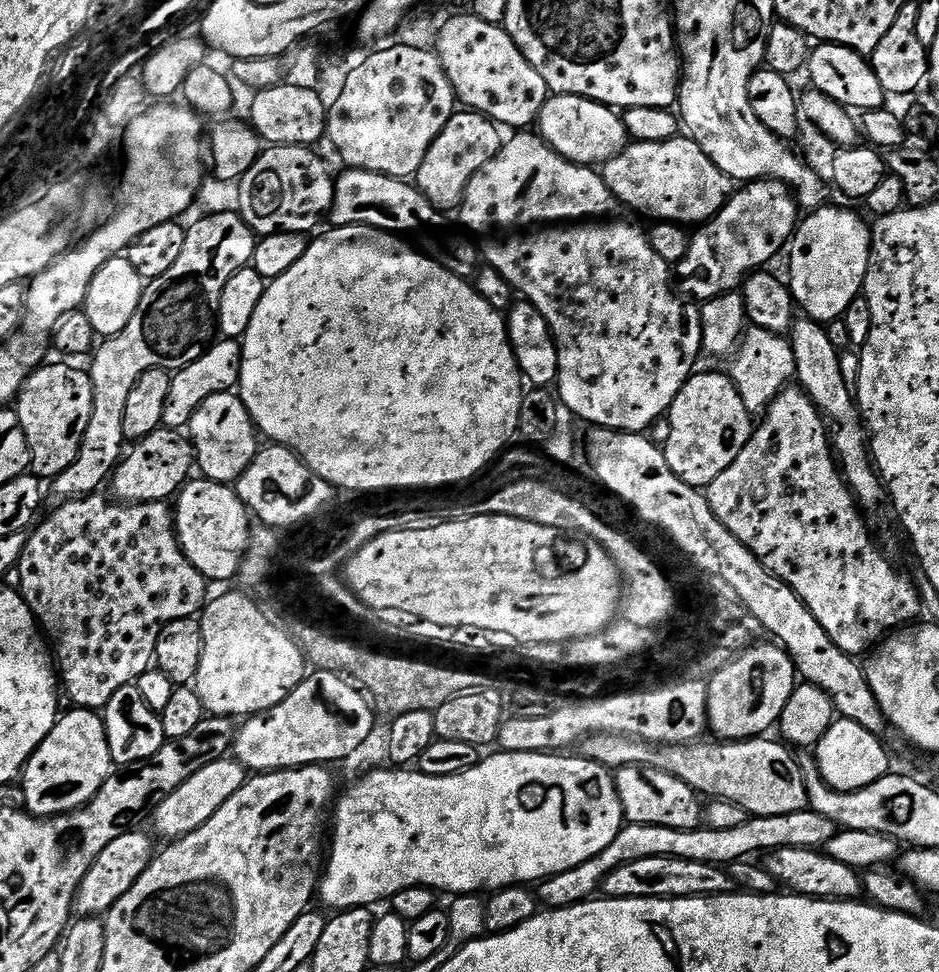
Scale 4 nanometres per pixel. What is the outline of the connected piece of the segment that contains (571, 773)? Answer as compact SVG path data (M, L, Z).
M493 751L493 756L485 755L470 770L462 770L462 774L450 774L450 778L430 778L430 774L422 774L419 770L409 770L404 766L387 766L376 768L356 780L348 789L339 793L334 804L334 815L330 820L330 851L326 856L326 867L323 869L318 889L318 900L325 904L325 909L343 910L346 908L366 908L376 906L379 900L391 901L402 890L407 888L430 888L437 893L451 894L491 894L503 888L532 886L554 874L562 874L562 870L574 870L574 866L582 866L582 862L590 862L614 838L618 838L620 829L626 821L622 802L618 798L618 790L613 773L603 764L586 760L579 754L553 754L551 752L501 752Z

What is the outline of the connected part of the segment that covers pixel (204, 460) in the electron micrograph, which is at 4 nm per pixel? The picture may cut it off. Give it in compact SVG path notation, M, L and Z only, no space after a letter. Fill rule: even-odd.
M235 391L206 398L206 402L194 410L194 418L188 423L186 432L192 441L192 449L196 451L199 475L219 484L235 485L262 447L256 424Z

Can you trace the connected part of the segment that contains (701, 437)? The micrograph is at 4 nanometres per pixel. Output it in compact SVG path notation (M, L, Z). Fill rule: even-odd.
M700 370L678 390L678 398L674 398L666 417L667 424L668 441L663 441L662 447L670 470L691 488L704 490L742 454L742 446L752 436L754 416L742 403L742 394L738 394L731 375Z

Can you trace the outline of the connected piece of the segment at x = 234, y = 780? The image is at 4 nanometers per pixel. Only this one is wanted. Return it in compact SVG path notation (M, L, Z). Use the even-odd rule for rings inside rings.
M234 758L215 760L202 766L202 770L198 770L198 774L190 774L190 778L186 778L186 782L182 782L182 786L178 786L178 790L171 792L154 809L157 832L155 835L157 837L159 837L158 835L165 836L165 841L171 842L198 830L198 826L202 826L207 820L214 818L214 814L218 814L221 806L229 798L234 798L234 794L238 794L238 790L242 790L242 786L249 778L248 769Z

